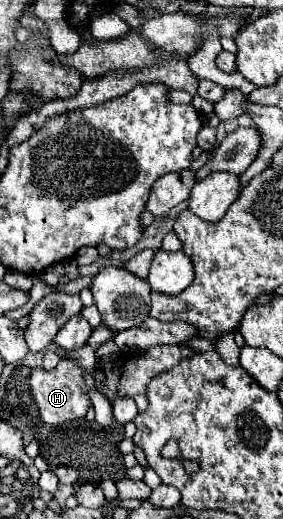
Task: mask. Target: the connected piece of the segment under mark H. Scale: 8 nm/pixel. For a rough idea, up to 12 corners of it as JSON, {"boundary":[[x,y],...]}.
{"boundary":[[69,360],[31,368],[39,418],[59,426],[91,406],[83,372]]}

